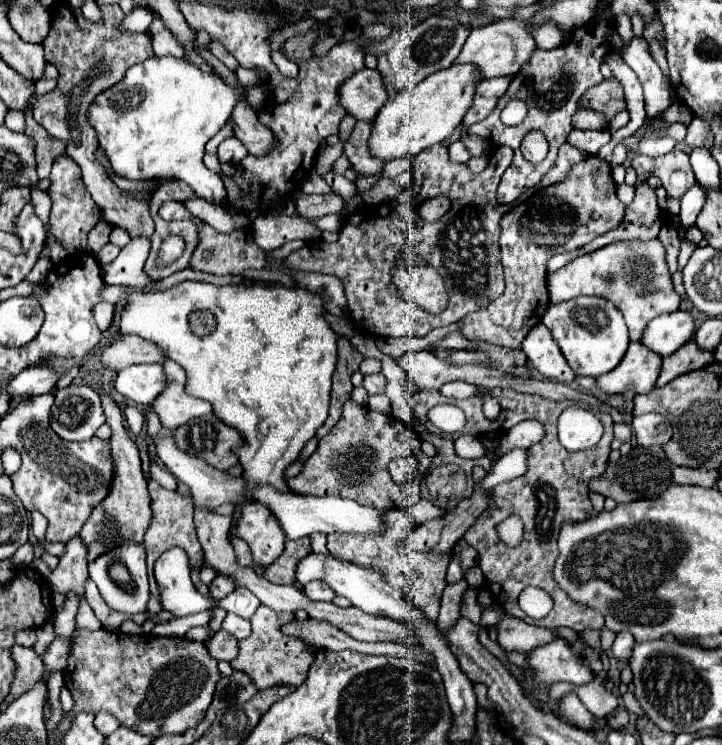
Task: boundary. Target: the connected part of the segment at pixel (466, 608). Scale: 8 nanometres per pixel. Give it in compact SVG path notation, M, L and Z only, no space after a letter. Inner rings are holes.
M469 588L467 594L465 594L465 604L463 604L463 608L461 608L461 614L463 614L465 618L469 618L471 622L479 624L479 620L481 620L481 610L479 610L479 606L477 606L477 602L475 602L475 596L477 596L477 592L475 592L473 588Z

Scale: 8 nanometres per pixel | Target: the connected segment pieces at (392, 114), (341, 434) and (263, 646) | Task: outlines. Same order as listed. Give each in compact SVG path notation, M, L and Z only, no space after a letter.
M453 64L445 70L429 74L415 88L403 88L397 92L391 100L387 100L373 122L369 140L371 154L383 160L409 158L433 144L441 144L453 134L455 126L461 124L463 116L471 108L479 80L483 80L483 74L479 74L475 66Z
M347 400L343 404L343 414L339 422L331 428L327 436L319 440L317 450L309 456L303 470L297 476L289 478L287 484L297 494L353 498L365 506L375 506L383 510L407 508L415 504L415 496L411 498L411 494L407 494L407 490L411 492L413 482L395 484L387 472L387 464L393 458L401 456L401 444L407 438L407 434L401 432L407 432L407 426L401 420Z
M261 604L251 618L251 624L253 624L251 636L245 640L239 640L239 654L235 660L231 660L231 668L247 672L259 690L265 690L277 684L301 686L307 680L307 672L315 654L307 650L303 640L287 638L281 634L279 626L287 622L291 622L291 618L283 618L281 612L275 612L269 606Z

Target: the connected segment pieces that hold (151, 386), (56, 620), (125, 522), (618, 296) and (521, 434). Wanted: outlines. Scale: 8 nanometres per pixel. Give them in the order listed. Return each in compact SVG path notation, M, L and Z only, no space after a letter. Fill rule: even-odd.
M133 364L115 376L117 392L137 404L151 404L163 386L167 386L167 382L163 382L161 364Z
M69 592L67 594L67 604L63 608L57 608L53 614L53 626L55 626L55 636L71 636L75 628L75 612L79 606L77 594Z
M101 394L101 400L103 400L107 424L113 430L109 442L111 442L111 454L115 458L115 478L113 478L113 486L111 486L109 496L91 512L89 520L85 522L85 526L79 534L83 538L83 544L87 546L87 560L89 562L123 546L123 542L143 542L143 536L145 536L145 532L151 524L151 518L153 518L151 498L147 492L147 480L143 478L143 472L141 472L139 450L137 450L135 442L131 442L131 438L125 432L119 406L109 396Z
M651 238L649 242L613 242L611 246L599 248L591 254L583 254L557 272L551 272L547 276L547 288L553 304L577 296L607 298L621 310L631 340L639 340L643 336L643 330L651 318L665 312L675 312L681 304L681 296L675 292L671 282L665 248L659 238Z
M537 420L519 422L517 426L511 428L511 432L503 434L499 446L495 448L495 458L501 458L503 454L507 454L513 448L529 448L529 446L537 444L543 438L543 434L545 434L545 428Z

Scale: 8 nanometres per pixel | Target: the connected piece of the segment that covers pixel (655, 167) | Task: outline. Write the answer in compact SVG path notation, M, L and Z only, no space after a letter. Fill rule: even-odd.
M671 150L669 154L651 158L651 156L637 156L633 160L633 168L639 180L649 180L657 176L671 198L681 198L691 186L696 184L695 174L689 164L689 154L675 154L683 150Z

